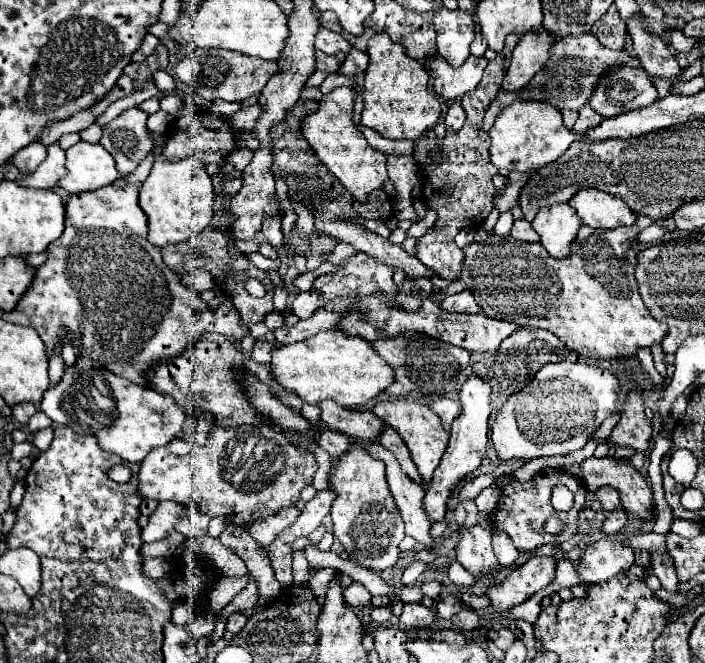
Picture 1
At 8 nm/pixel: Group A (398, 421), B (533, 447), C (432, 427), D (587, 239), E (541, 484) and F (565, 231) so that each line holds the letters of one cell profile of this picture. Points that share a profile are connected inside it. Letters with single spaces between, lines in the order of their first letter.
A C
B
D
E
F

